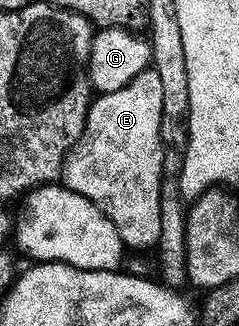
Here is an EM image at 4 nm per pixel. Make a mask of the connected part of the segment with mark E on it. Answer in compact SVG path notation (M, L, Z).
M155 68L141 71L121 91L98 94L92 100L83 133L67 153L63 164L62 184L85 195L117 227L124 246L147 249L158 246L161 235L161 185L163 145L161 137L161 80Z

